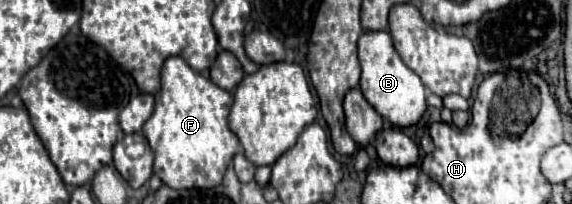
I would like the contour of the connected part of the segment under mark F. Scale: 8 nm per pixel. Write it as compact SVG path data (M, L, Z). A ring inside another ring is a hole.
M179 56L165 60L161 68L161 84L155 110L143 124L143 136L155 152L153 172L171 188L219 186L239 148L237 136L227 126L233 96L189 68L189 64Z

